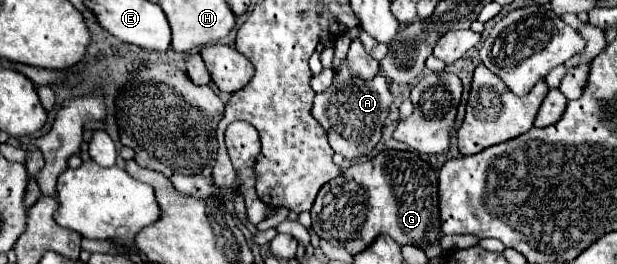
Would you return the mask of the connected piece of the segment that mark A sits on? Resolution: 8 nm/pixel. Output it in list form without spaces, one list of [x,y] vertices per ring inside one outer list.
[[[344,61],[342,67],[334,73],[332,85],[326,91],[316,93],[312,117],[318,119],[318,123],[328,133],[328,143],[334,149],[334,153],[340,153],[344,159],[354,161],[368,155],[378,145],[382,137],[384,119],[390,113],[392,101],[394,97],[382,73],[376,73],[372,81],[360,81],[360,77],[352,77],[348,61]]]

